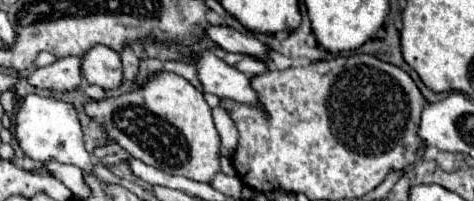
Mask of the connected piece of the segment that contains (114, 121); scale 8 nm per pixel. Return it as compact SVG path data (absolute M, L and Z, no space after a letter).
M155 72L143 86L133 88L121 96L107 96L103 100L85 102L83 108L89 118L101 122L109 140L117 140L121 148L145 164L151 164L169 174L185 176L195 182L211 182L211 178L219 172L219 134L213 126L211 108L197 88L173 72Z

